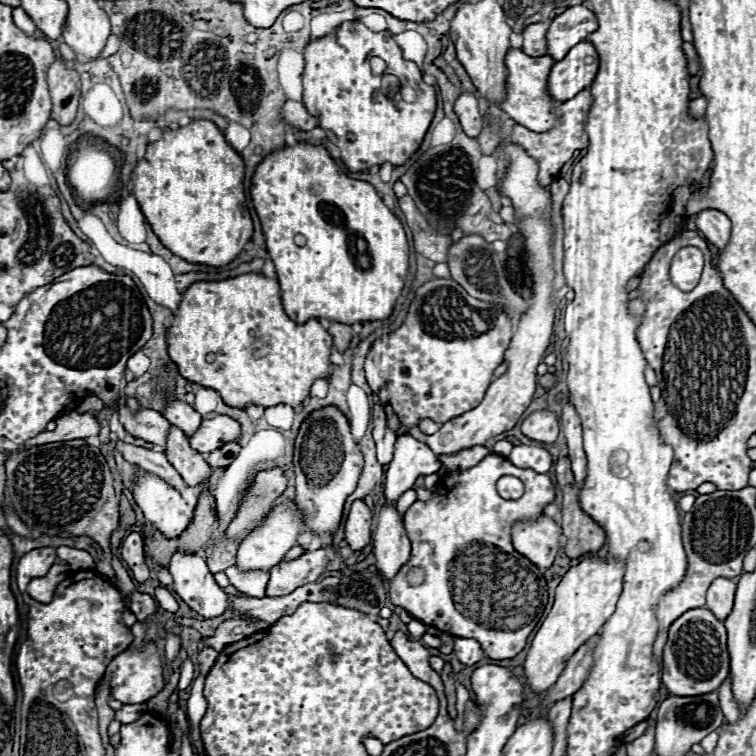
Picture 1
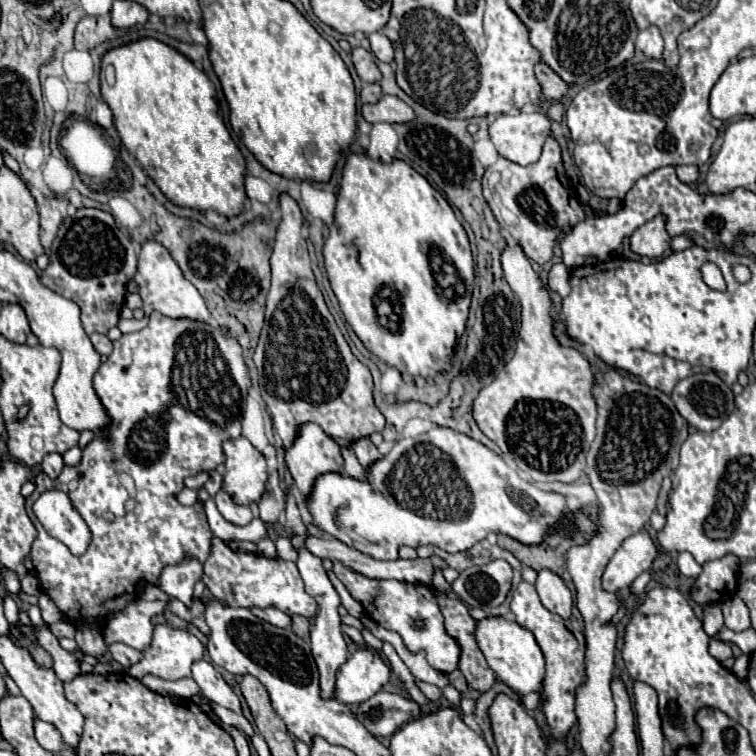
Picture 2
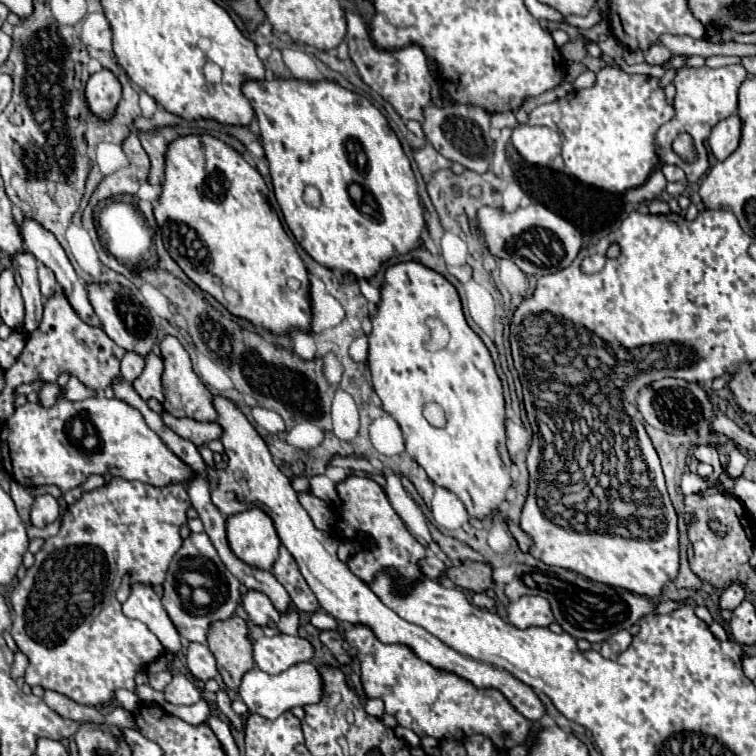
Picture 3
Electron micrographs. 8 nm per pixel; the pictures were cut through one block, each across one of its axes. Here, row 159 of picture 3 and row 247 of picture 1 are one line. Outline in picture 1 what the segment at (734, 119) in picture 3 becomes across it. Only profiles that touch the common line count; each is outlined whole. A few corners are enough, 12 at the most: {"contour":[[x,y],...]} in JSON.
{"contour":[[706,208],[696,218],[698,230],[718,250],[730,240],[730,220]]}

